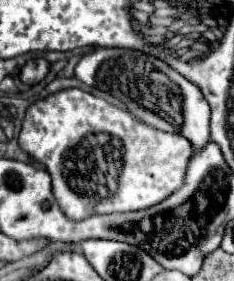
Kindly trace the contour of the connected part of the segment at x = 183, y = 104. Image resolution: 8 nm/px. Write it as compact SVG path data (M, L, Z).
M99 47L83 55L75 67L75 77L85 85L97 87L121 99L127 109L143 123L187 137L193 149L201 149L209 141L209 103L201 89L175 73L165 61L135 49Z

